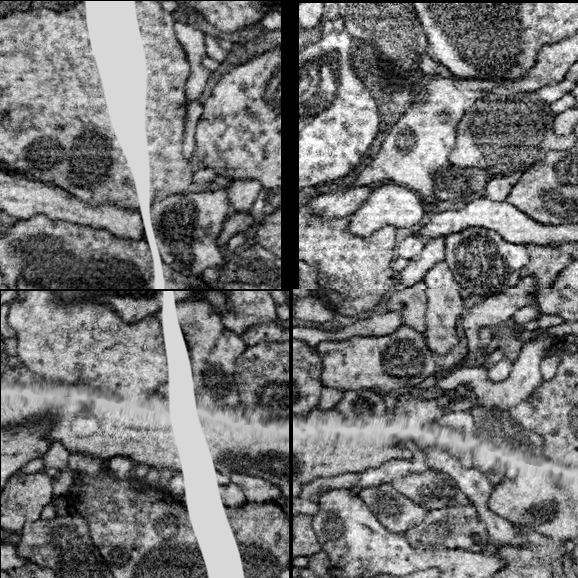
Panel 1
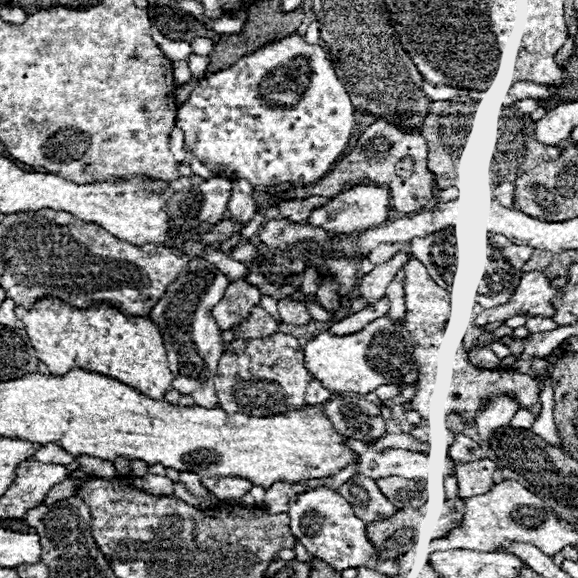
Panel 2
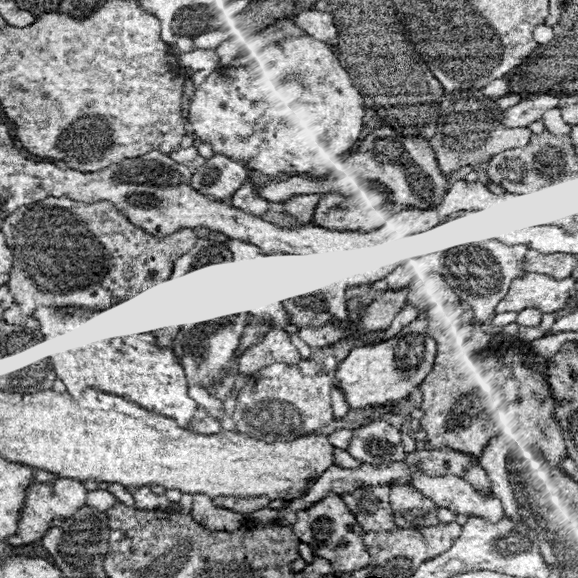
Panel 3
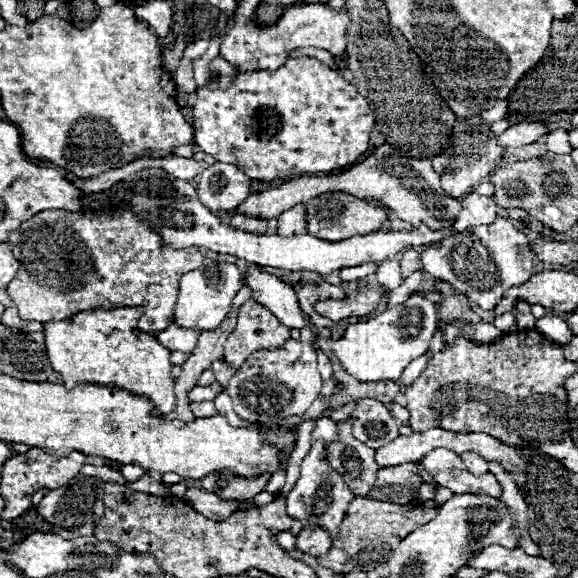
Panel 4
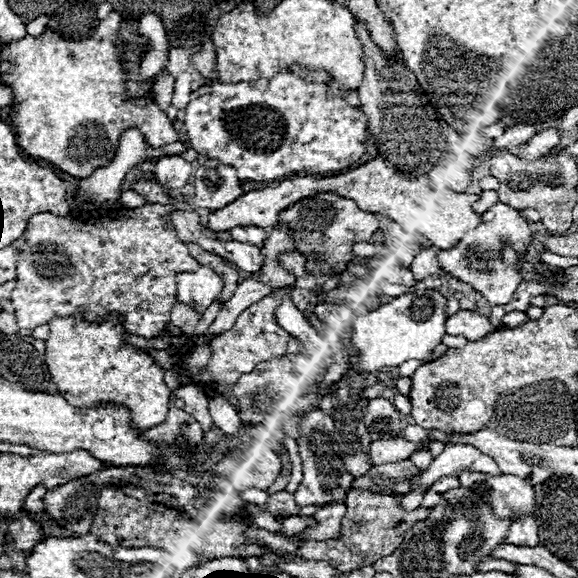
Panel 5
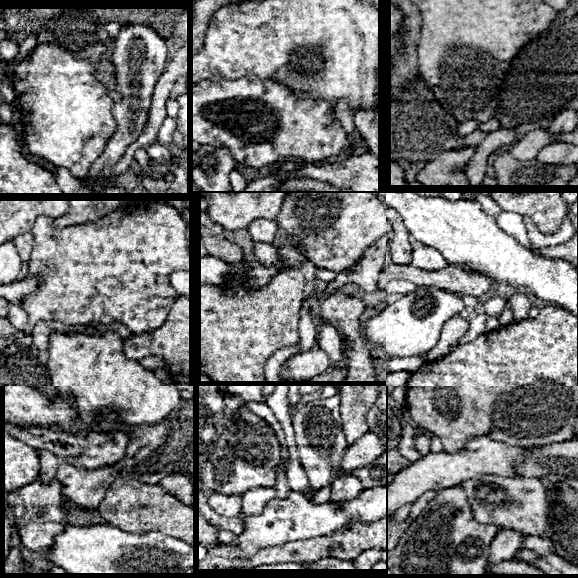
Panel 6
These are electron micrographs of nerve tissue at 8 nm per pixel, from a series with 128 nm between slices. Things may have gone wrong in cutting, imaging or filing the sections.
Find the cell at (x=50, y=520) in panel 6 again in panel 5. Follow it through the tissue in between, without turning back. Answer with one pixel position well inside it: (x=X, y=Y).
(x=27, y=534)

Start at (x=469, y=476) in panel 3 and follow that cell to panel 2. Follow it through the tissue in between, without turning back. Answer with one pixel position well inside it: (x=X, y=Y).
(x=466, y=450)

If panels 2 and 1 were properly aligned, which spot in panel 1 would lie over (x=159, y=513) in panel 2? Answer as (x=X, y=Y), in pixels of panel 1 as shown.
(x=156, y=520)

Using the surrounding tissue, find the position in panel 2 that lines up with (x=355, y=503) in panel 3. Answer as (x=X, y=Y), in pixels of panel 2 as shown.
(x=345, y=484)

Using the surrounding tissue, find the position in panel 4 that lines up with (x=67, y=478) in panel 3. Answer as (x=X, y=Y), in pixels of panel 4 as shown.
(x=57, y=455)

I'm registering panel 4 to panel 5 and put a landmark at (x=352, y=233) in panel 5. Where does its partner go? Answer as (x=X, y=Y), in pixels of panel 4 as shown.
(x=356, y=228)

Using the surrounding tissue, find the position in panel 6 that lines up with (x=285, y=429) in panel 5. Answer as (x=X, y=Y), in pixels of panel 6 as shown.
(x=289, y=426)

